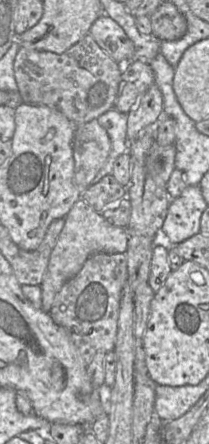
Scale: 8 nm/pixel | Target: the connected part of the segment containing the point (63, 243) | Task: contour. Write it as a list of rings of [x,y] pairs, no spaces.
[[[79,199],[64,217],[65,224],[58,237],[57,243],[51,253],[47,270],[45,272],[43,281],[41,283],[41,292],[42,292],[42,310],[46,313],[49,313],[56,294],[61,290],[63,285],[73,278],[83,267],[83,264],[87,258],[94,253],[126,253],[127,243],[128,243],[128,234],[127,230],[124,228],[116,227],[110,224],[101,213],[95,211],[88,203],[84,200]]]

